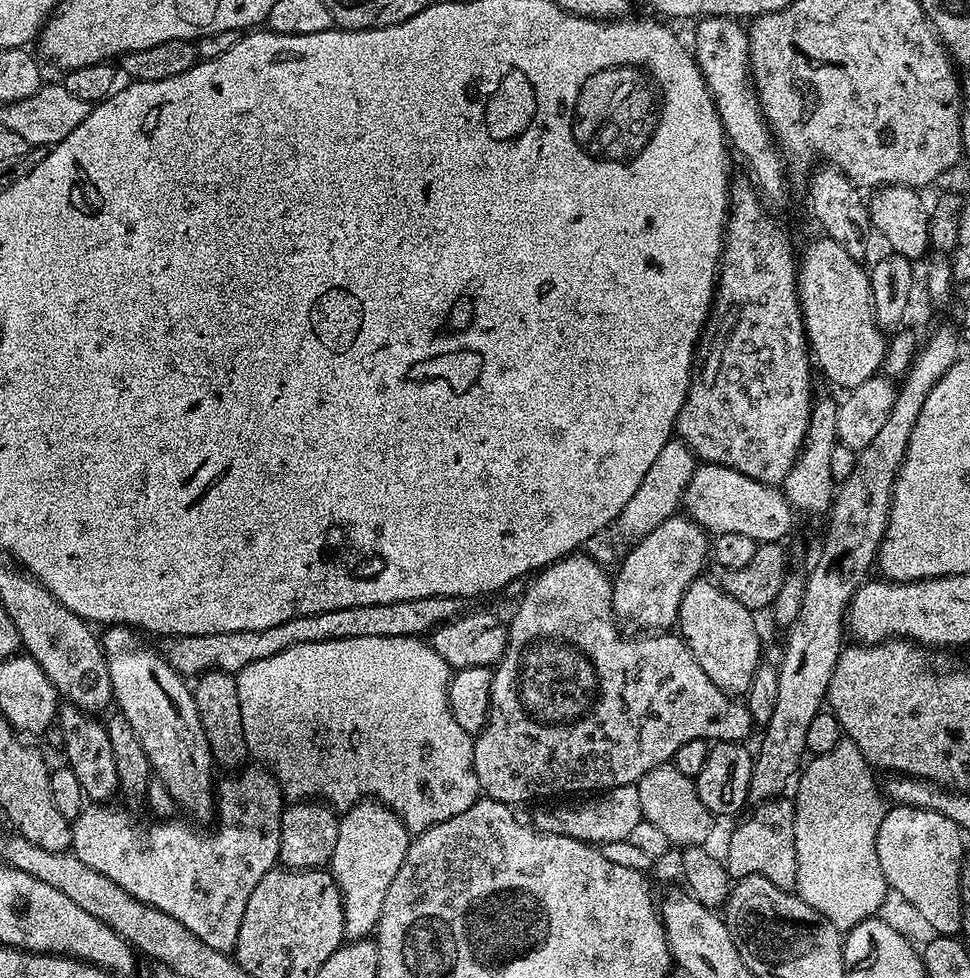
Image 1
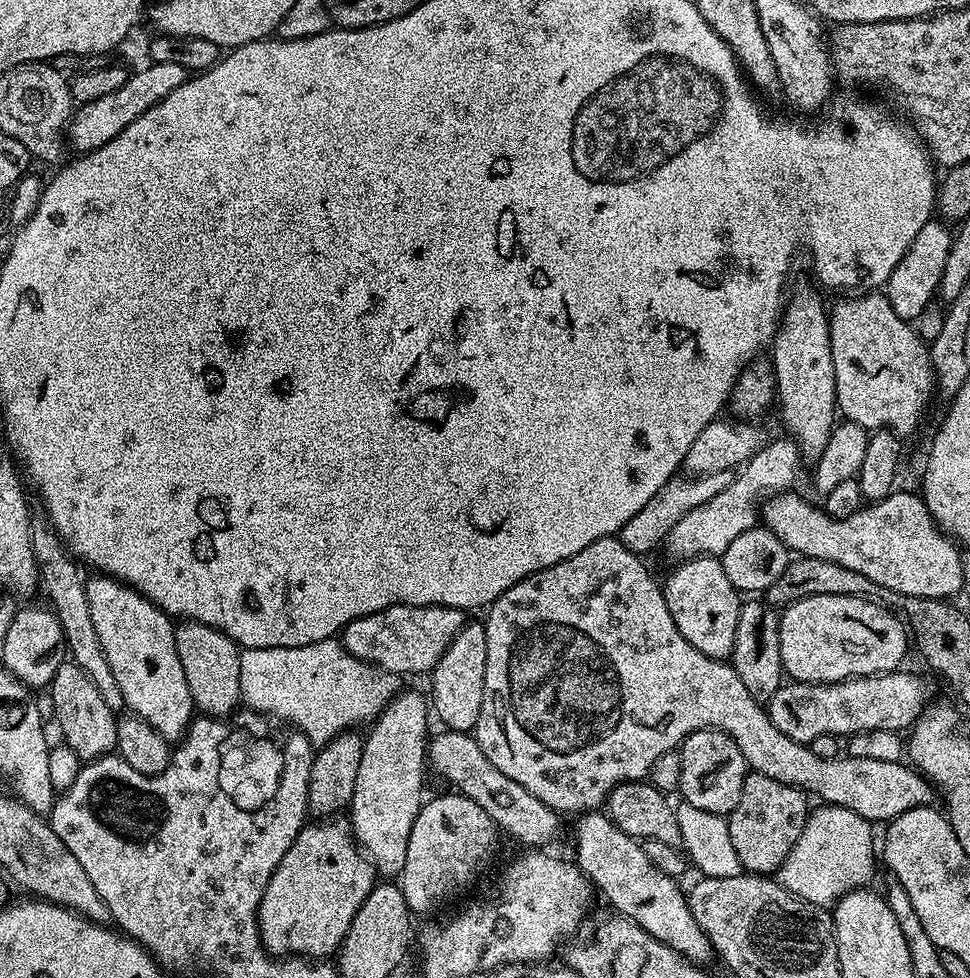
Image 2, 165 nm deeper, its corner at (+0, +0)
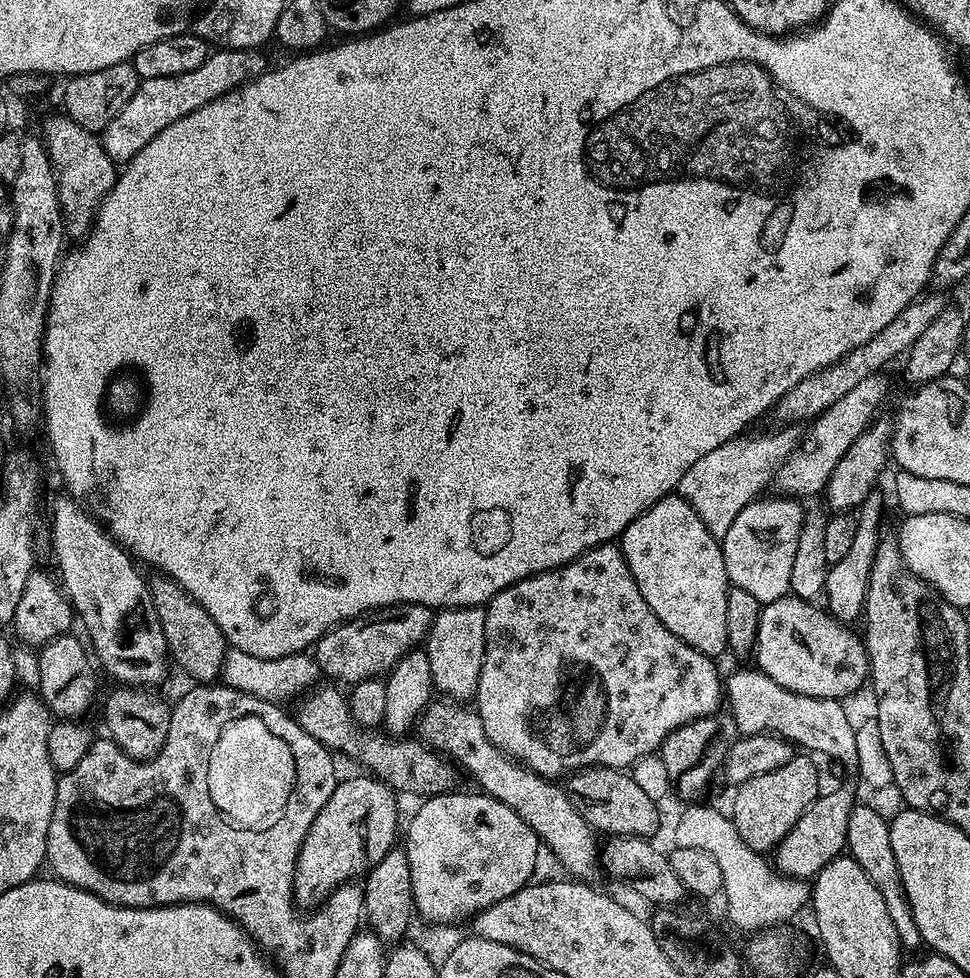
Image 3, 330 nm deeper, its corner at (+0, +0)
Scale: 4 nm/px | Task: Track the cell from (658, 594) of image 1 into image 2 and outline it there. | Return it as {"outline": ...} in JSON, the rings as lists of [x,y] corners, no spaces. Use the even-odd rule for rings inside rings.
{"outline":[[[771,440],[752,455],[752,459],[739,473],[741,476],[729,482],[722,494],[710,498],[710,502],[702,502],[702,506],[694,506],[690,514],[674,522],[674,526],[668,531],[666,549],[668,548],[670,555],[677,556],[677,561],[695,560],[698,556],[723,557],[730,542],[734,542],[738,534],[742,534],[747,528],[757,527],[758,505],[762,498],[789,491],[795,485],[792,483],[800,472],[800,464],[802,465],[802,457],[795,440]]]}

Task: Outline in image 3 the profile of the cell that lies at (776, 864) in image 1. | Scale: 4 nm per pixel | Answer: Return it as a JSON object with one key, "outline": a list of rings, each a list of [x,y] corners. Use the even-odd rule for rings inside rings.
{"outline":[[[796,754],[784,766],[769,773],[758,774],[742,782],[735,789],[730,815],[732,824],[738,830],[738,838],[750,846],[757,854],[768,854],[775,849],[794,826],[807,808],[815,802],[822,792],[820,772],[816,769],[813,757],[808,754]],[[768,852],[768,853],[764,853]]]}

